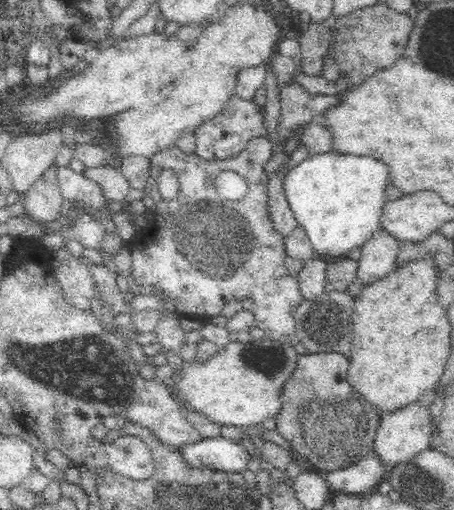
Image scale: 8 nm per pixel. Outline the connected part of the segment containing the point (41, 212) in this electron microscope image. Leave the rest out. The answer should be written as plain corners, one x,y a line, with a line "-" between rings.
54,167
48,168
25,193
22,216
32,224
63,219
65,200
56,180

